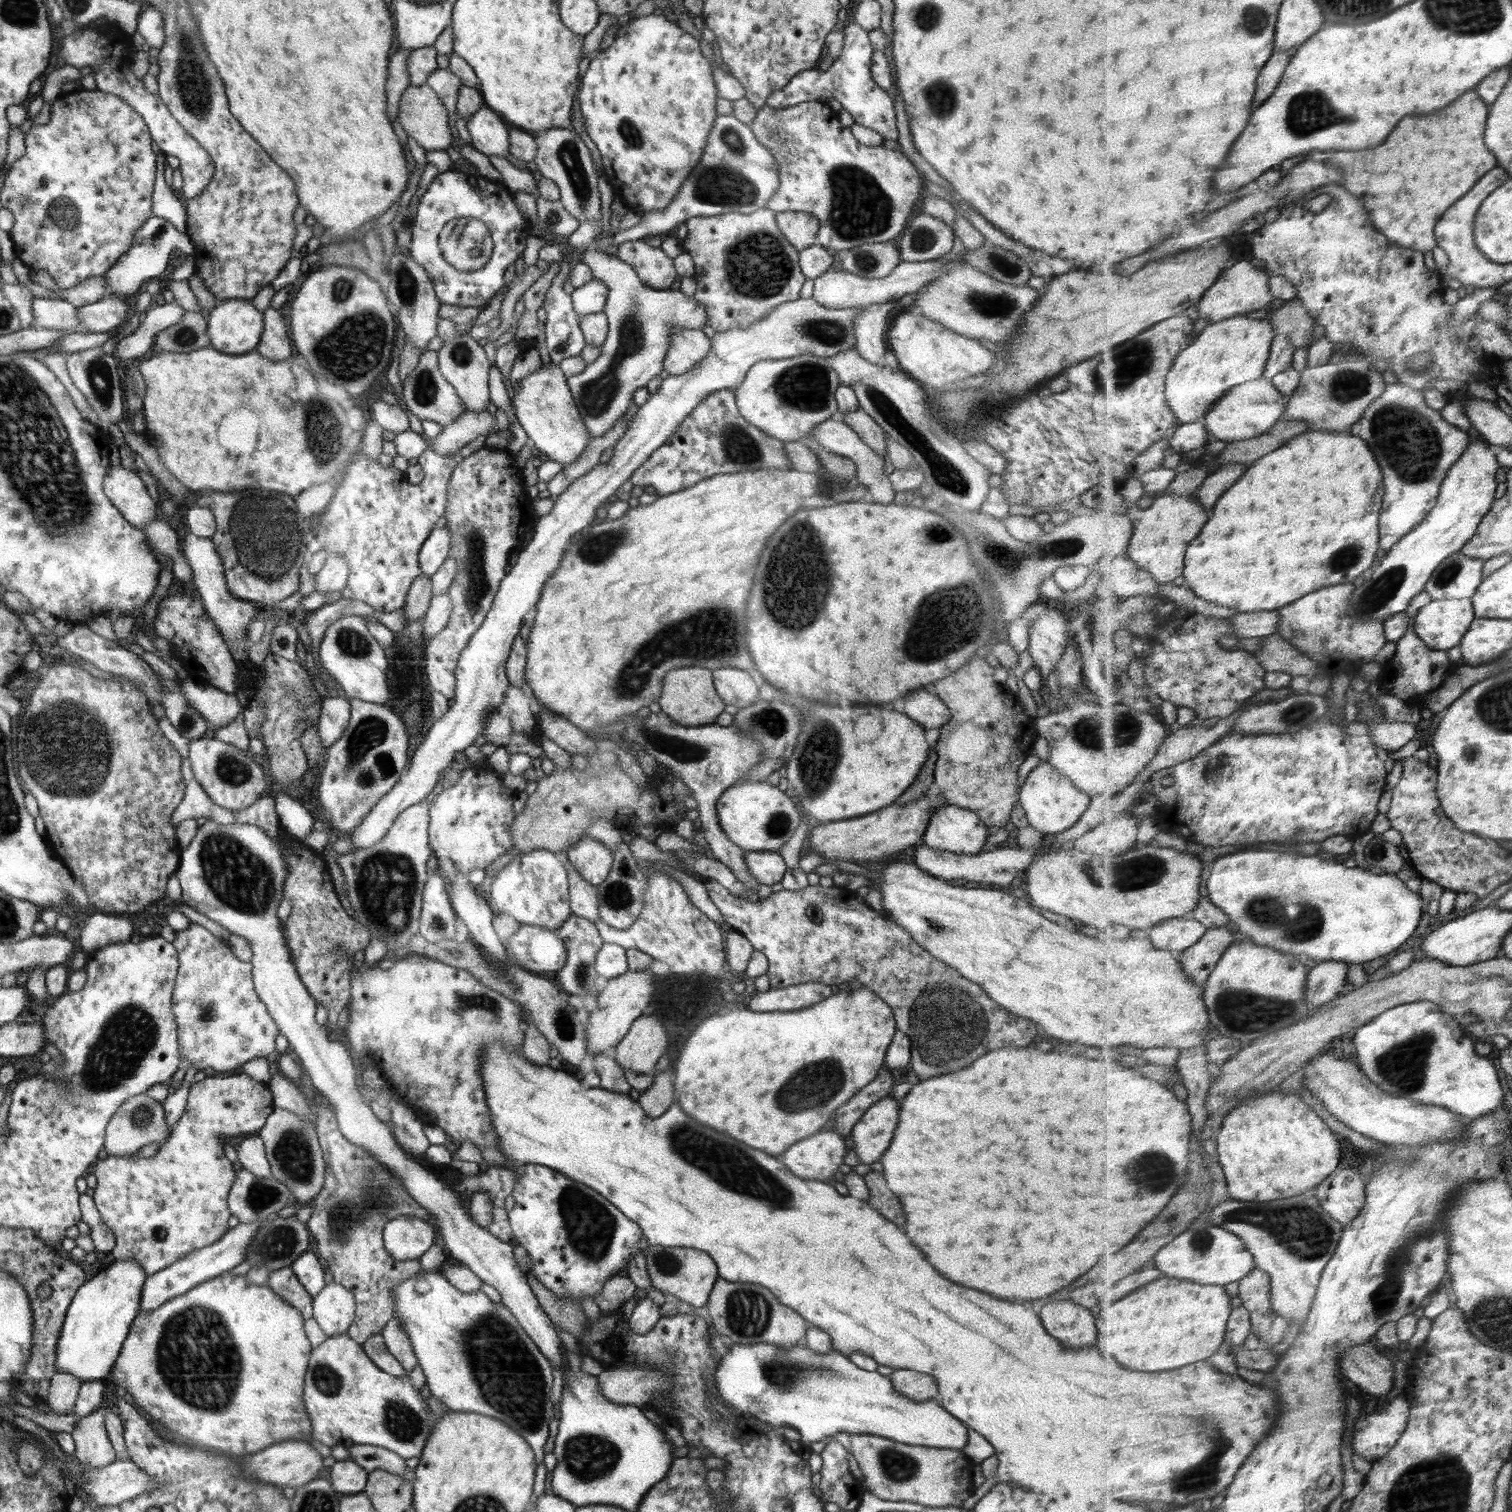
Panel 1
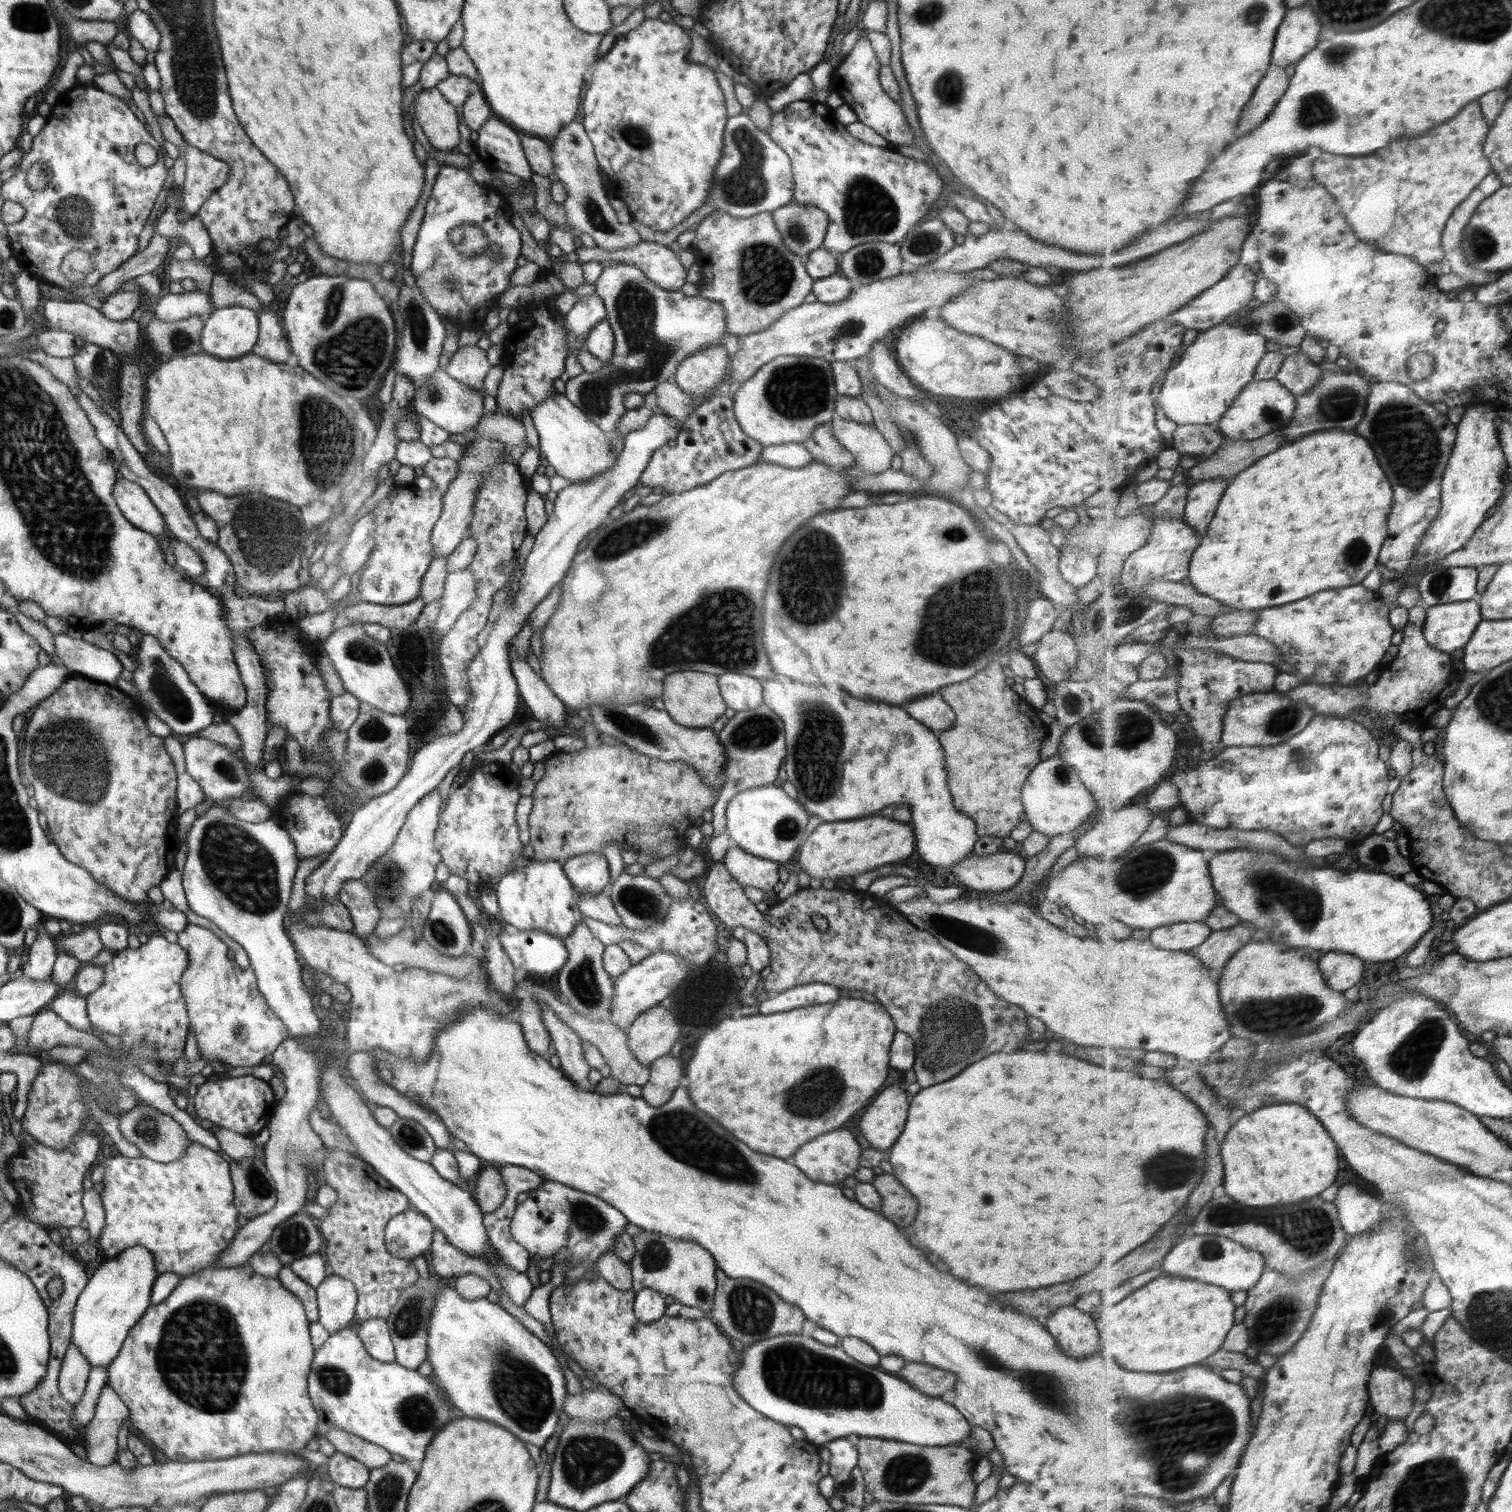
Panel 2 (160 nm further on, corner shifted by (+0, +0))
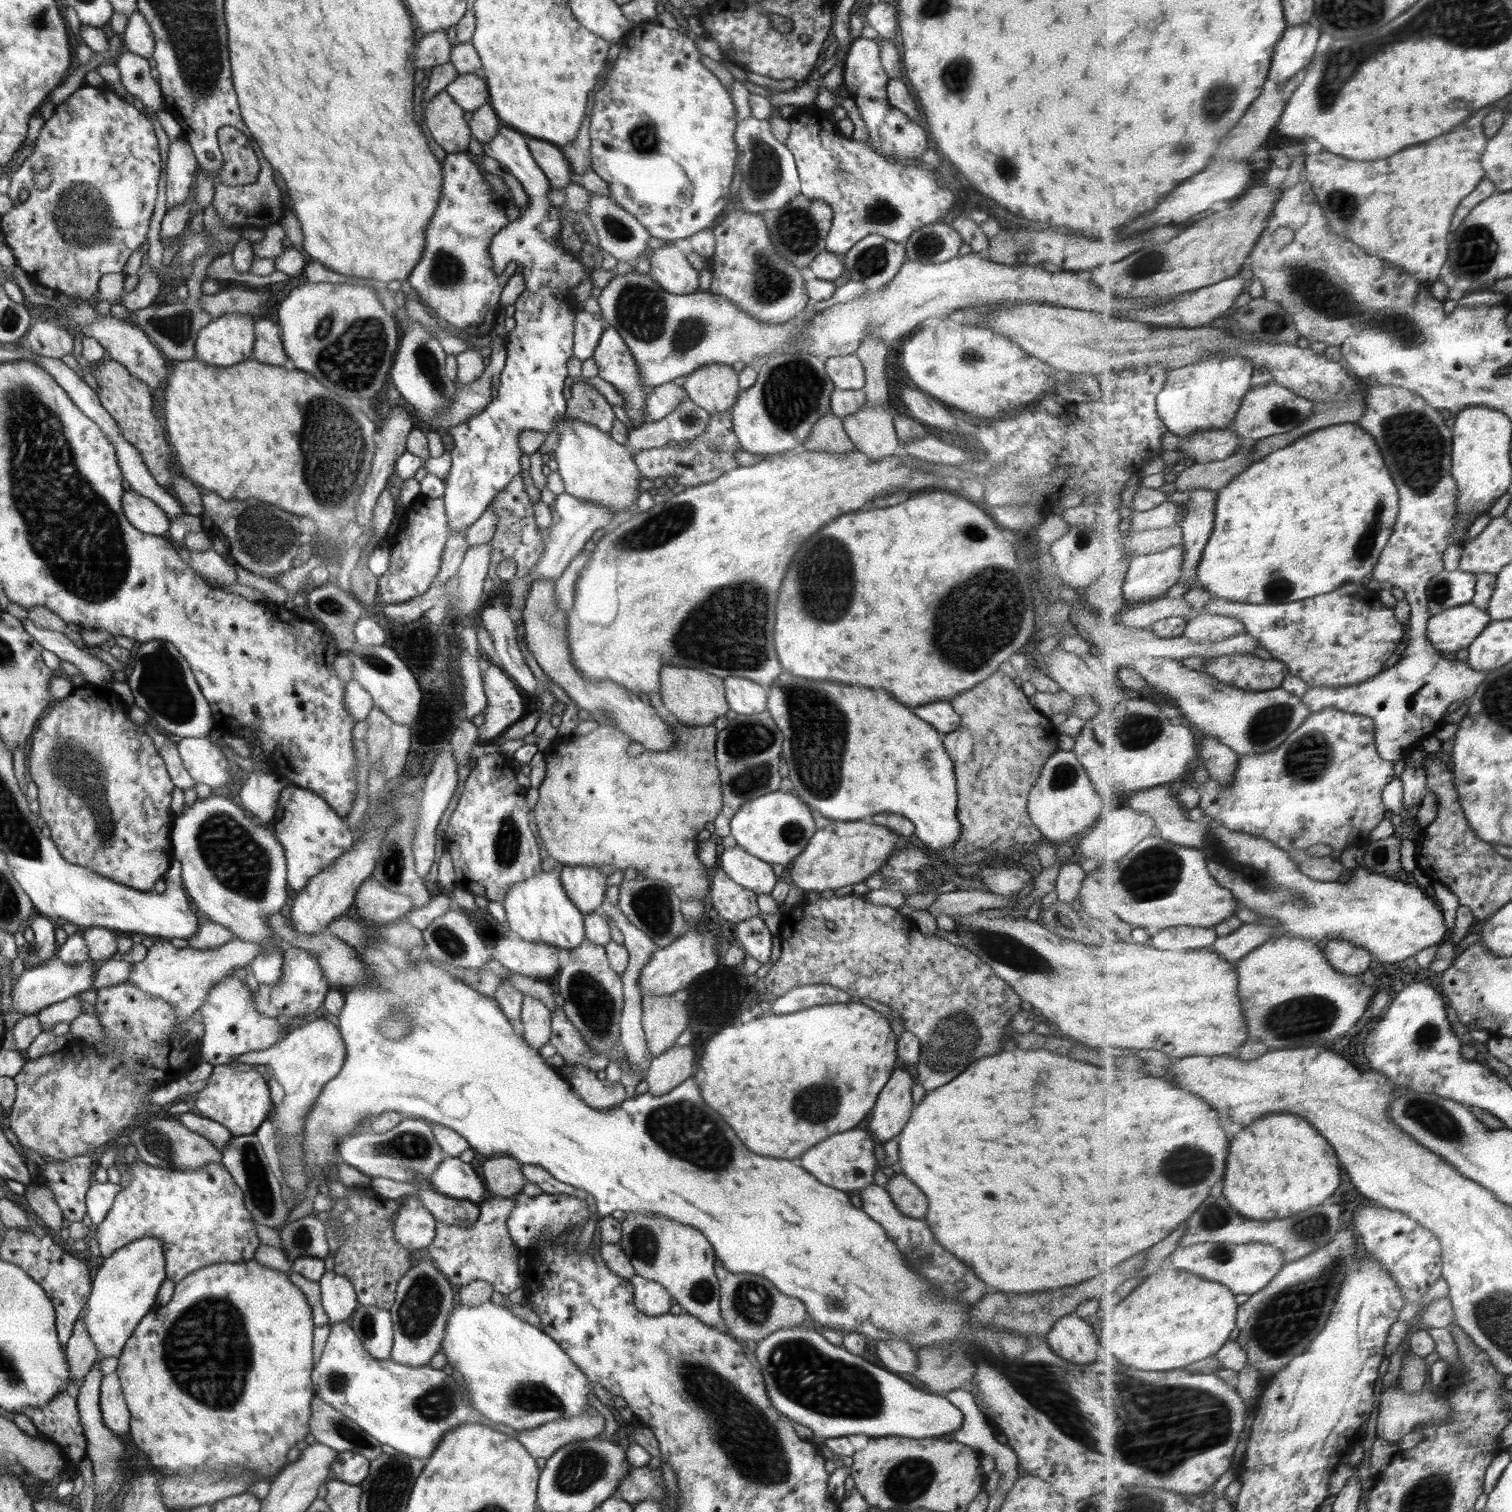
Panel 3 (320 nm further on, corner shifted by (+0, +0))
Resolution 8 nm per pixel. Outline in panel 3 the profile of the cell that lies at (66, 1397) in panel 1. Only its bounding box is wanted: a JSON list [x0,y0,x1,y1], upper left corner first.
[64,1308,101,1398]

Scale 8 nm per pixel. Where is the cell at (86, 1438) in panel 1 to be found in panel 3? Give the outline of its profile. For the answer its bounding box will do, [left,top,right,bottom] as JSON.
[99,1372,131,1436]

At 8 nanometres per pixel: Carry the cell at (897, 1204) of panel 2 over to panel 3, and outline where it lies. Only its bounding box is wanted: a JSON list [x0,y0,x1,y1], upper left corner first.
[885,1174,928,1218]

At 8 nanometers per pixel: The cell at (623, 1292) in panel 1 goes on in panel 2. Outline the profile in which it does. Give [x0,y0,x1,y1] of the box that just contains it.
[595,1252,633,1291]

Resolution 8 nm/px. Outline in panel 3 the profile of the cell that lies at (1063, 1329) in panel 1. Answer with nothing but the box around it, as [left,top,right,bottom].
[1047,1313,1099,1364]

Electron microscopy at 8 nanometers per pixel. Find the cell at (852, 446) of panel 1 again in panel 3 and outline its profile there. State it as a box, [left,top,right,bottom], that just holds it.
[843,401,901,460]

